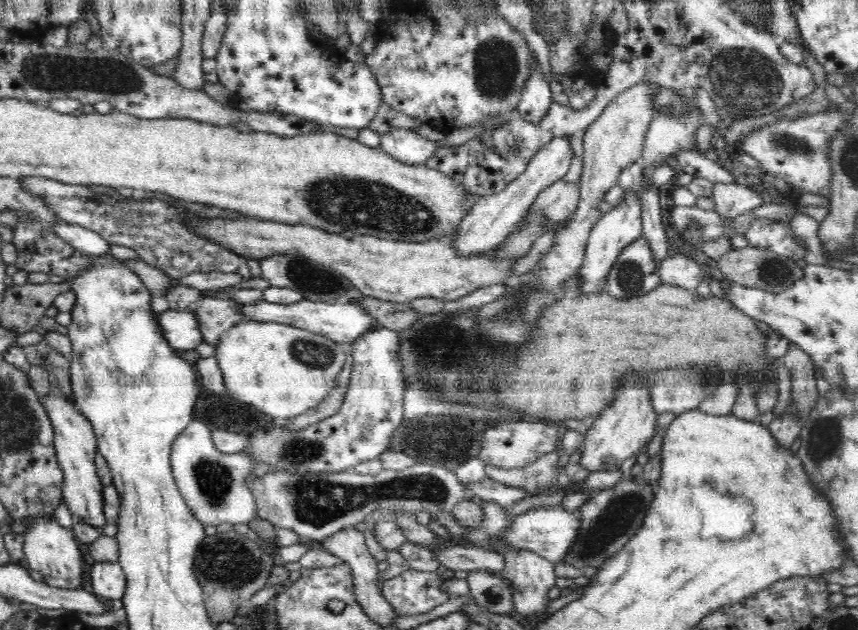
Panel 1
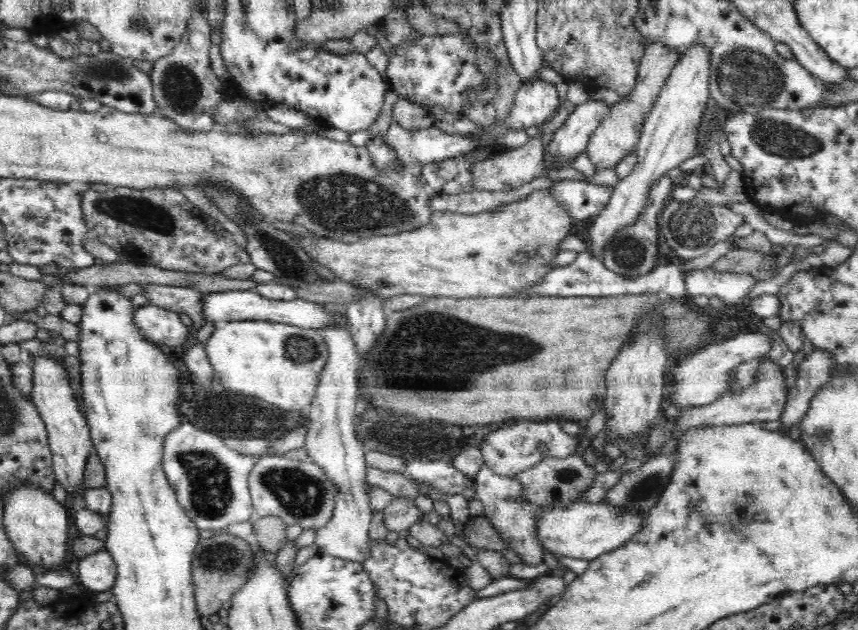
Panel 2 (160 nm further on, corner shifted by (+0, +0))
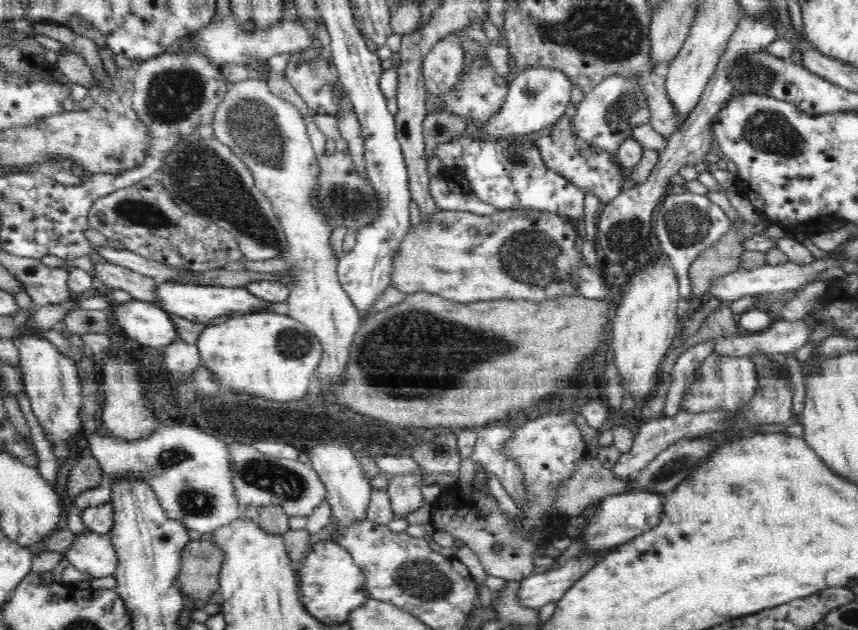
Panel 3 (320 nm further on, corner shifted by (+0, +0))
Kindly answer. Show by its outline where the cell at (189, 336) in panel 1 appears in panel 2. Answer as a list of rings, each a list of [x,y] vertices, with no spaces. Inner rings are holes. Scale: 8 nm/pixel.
[[[148,304],[140,306],[135,321],[142,334],[165,348],[181,348],[188,338],[188,329],[178,313]]]

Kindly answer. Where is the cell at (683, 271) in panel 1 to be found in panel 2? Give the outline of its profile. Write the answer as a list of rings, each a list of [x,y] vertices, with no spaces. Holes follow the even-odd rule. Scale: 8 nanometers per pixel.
[[[712,267],[690,270],[684,276],[687,296],[690,298],[704,295],[716,297],[726,305],[743,303],[760,279],[750,274],[718,272]]]

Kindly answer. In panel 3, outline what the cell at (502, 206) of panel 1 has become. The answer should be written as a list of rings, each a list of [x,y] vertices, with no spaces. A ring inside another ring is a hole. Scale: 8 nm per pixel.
[[[622,76],[606,77],[600,81],[576,106],[576,114],[570,122],[574,137],[582,139],[590,146],[602,147],[614,156],[617,148],[632,137],[636,126],[650,120],[650,109],[646,93],[639,88],[637,80]]]

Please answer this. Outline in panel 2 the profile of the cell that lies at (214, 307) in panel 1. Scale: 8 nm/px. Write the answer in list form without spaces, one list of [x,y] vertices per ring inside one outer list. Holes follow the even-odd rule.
[[[142,284],[147,287],[146,300],[153,306],[161,307],[173,311],[174,313],[184,313],[184,316],[191,318],[193,328],[202,328],[208,320],[204,320],[202,304],[204,304],[204,294],[188,287],[164,286],[159,284]]]

